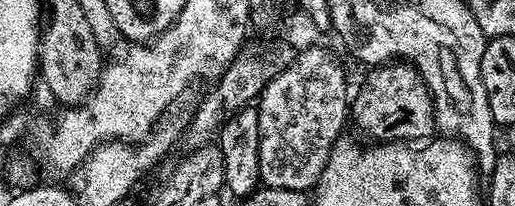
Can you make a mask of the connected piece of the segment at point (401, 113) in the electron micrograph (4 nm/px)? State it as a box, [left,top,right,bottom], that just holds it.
[352,63,436,143]

